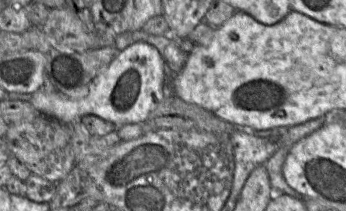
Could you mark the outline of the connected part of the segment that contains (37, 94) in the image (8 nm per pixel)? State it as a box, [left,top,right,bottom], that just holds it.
[29,42,164,127]

